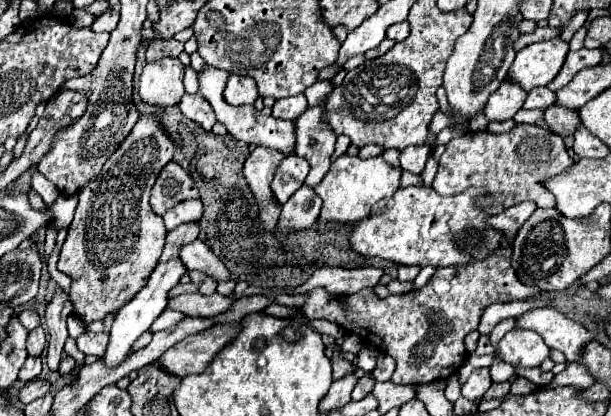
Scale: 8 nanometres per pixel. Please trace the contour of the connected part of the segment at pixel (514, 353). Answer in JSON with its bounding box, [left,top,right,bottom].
[497,328,549,368]

